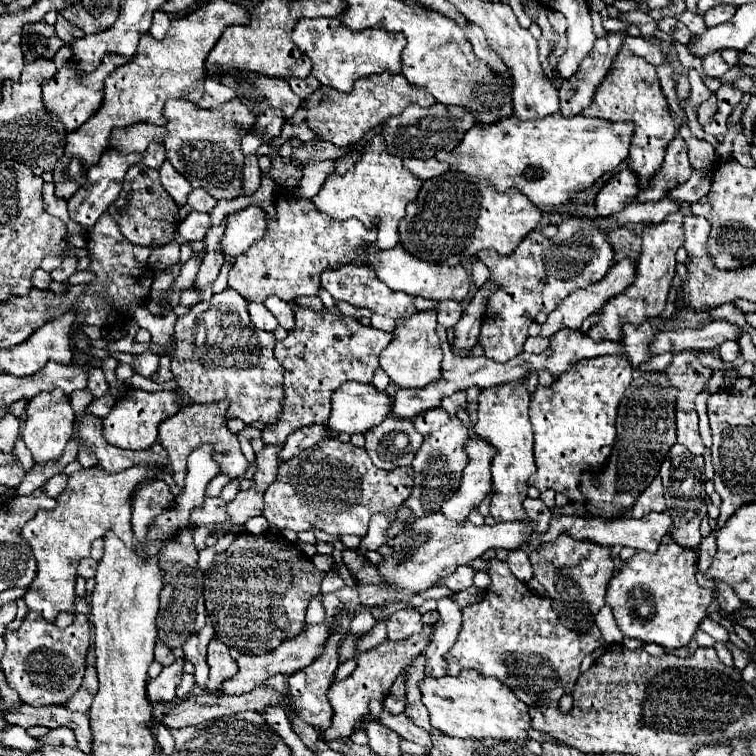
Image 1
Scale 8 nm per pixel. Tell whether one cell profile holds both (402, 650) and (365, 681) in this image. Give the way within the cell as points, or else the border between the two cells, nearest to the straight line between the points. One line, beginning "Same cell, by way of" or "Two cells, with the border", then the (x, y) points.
Same cell, by way of (395, 658)

